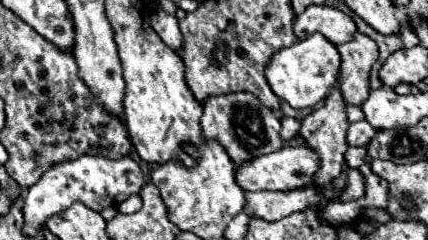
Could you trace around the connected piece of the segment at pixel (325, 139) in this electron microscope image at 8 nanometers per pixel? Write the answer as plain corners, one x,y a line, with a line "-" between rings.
333,90
325,98
325,106
323,108
313,110
307,118
303,118
301,136
319,154
319,160
321,160
321,170
315,174
313,186
323,186
323,184
331,182
335,176
339,176
341,166
343,166
343,154
349,148
347,142
345,142
347,128
349,128
349,120
347,120
347,110
345,110
345,100
341,96
341,90

